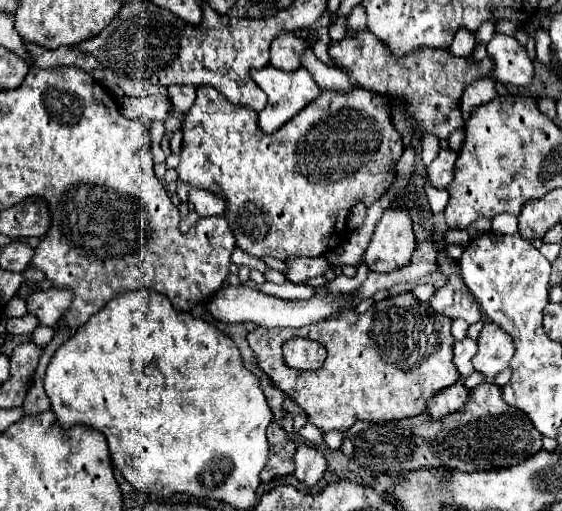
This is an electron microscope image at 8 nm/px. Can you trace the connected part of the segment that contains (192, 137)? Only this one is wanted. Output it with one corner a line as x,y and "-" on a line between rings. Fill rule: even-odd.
200,86
200,88
196,88
196,102
186,112
184,122
182,122
184,142
182,142
182,154
180,154
180,180
188,182
190,186
212,190
214,194
224,196
224,200
226,200
224,216
226,216
226,220
230,224
230,230
232,230
232,234
236,238
236,246
242,248
244,252
252,254
252,256
258,256
258,258
272,256
272,258
278,258
278,260
286,262
288,258
318,256
322,252
332,252
344,240
348,208
358,200
364,200
366,204
372,204
372,202
380,200
380,194
384,194
384,190
390,186
390,182
388,182
388,166
398,162
402,152
386,152
386,130
382,130
382,126
384,126
382,116
390,116
390,120
386,120
386,124
392,124
392,108
394,108
394,104
396,104
394,98
384,98
384,94
372,94
372,90
360,90
358,86
352,86
350,92
322,90
320,98
316,98
316,102
310,102
304,110
300,110
300,114
296,114
296,118
292,118
292,122
284,124
276,134
264,134
255,120
258,118
258,114
252,108
244,108
244,106
236,106
236,104
228,102
212,86

